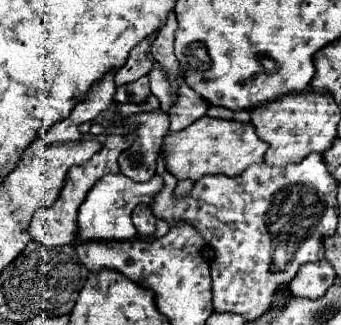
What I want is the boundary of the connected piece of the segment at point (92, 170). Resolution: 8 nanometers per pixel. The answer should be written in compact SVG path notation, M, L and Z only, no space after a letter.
M121 123L115 125L113 129L107 131L107 139L103 143L103 149L97 151L97 155L93 155L93 159L89 159L87 163L83 165L77 165L73 167L73 171L69 171L69 179L67 179L67 185L61 189L61 195L59 199L47 207L47 209L39 209L35 211L35 217L31 221L31 227L29 227L29 233L31 237L35 237L39 243L43 245L49 245L49 247L61 247L61 245L69 245L77 239L77 209L79 205L83 203L85 195L89 193L89 189L107 173L119 173L119 163L117 163L117 157L119 157L119 151L127 149L129 143L125 141L125 129L121 129Z

